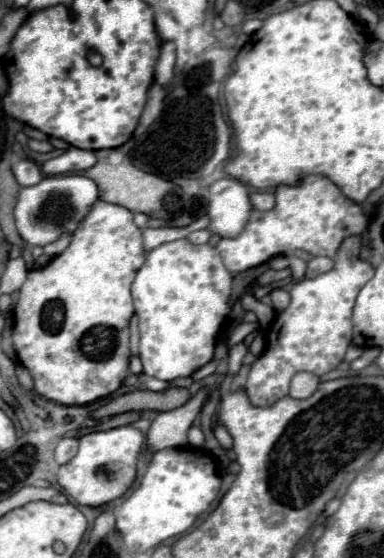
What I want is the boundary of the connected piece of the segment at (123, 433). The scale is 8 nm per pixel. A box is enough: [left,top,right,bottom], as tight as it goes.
[57,425,145,507]

